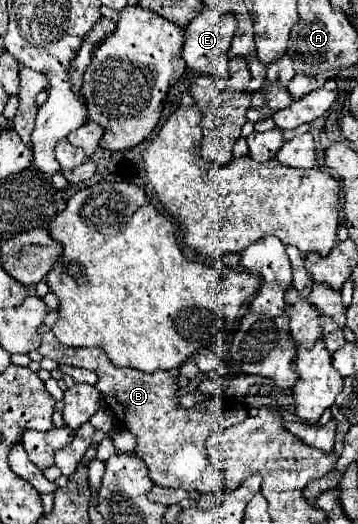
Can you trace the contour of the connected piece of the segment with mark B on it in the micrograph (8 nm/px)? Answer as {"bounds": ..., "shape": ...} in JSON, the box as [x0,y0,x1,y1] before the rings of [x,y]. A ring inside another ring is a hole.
{"bounds":[37,326,223,492],"shape":[[[49,326],[39,328],[41,346],[37,348],[43,358],[51,358],[57,364],[89,368],[99,380],[95,388],[103,394],[105,402],[111,406],[121,424],[137,436],[135,454],[145,460],[149,476],[157,486],[163,488],[185,488],[197,492],[219,492],[223,488],[223,470],[217,470],[207,456],[207,438],[211,436],[211,426],[201,420],[201,404],[193,408],[181,408],[175,396],[175,378],[179,372],[141,372],[129,368],[117,368],[101,352],[101,348],[69,348],[63,346],[51,332]]]}

